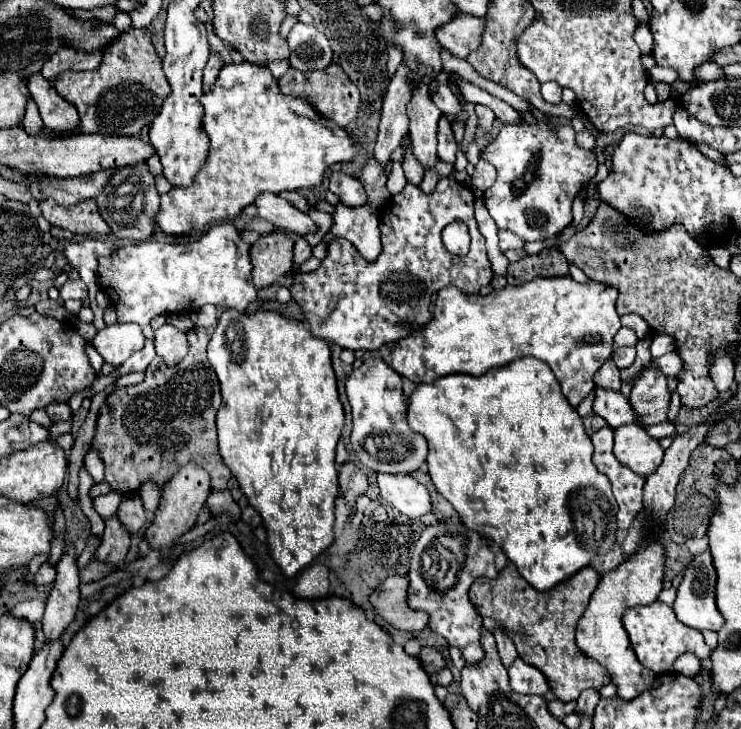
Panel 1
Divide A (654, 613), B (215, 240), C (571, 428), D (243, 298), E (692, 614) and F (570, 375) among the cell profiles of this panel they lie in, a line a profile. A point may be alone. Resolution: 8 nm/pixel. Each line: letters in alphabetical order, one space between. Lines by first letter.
A
B D
C
E
F

